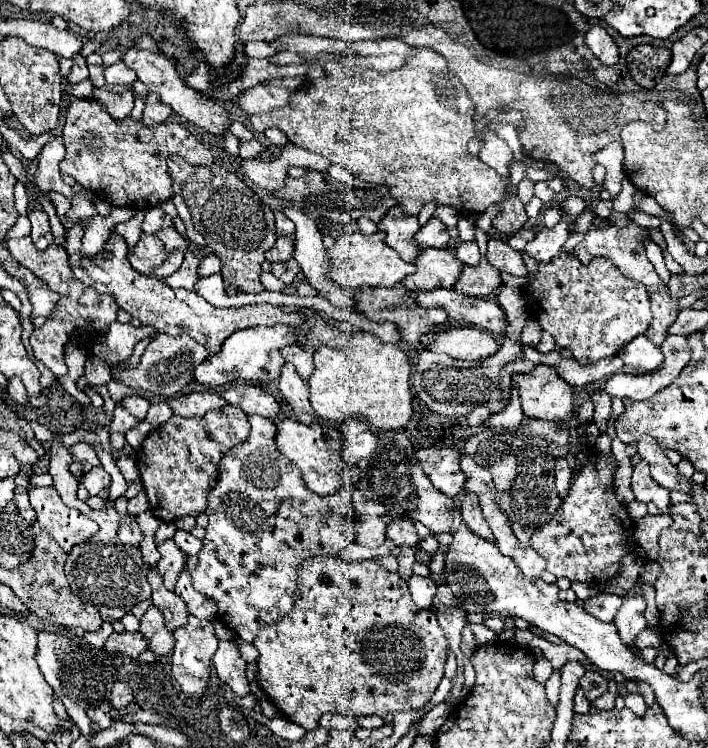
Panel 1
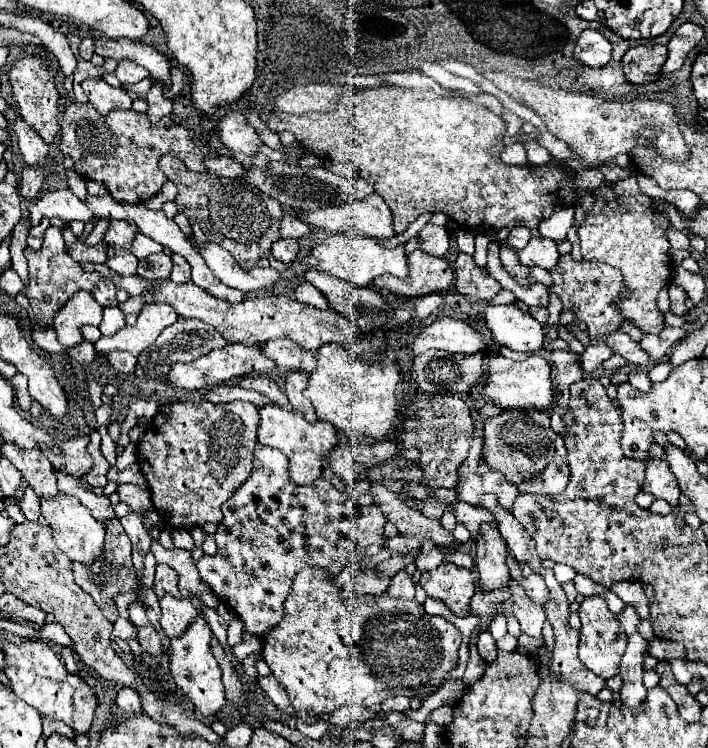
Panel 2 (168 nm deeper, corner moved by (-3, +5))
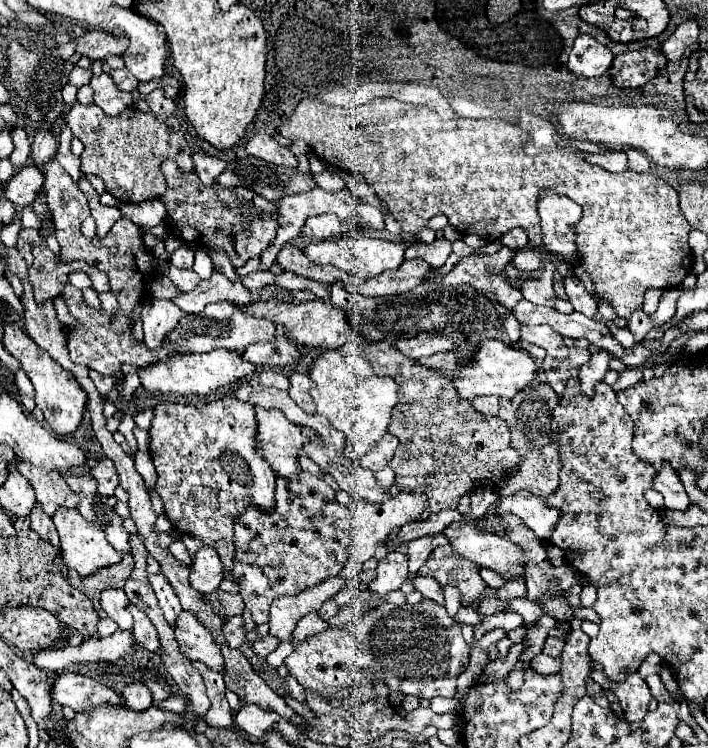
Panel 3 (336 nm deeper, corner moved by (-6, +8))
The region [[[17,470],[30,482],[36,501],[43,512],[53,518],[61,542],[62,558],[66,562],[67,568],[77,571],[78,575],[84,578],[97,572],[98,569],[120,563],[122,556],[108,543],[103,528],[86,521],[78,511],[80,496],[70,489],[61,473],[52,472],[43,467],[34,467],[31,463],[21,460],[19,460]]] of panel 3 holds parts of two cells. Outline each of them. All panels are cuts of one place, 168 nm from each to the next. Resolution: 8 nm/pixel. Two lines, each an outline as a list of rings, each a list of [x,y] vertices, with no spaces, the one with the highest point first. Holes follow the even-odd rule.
[[[21,460],[17,470],[30,482],[37,503],[49,517],[54,518],[60,508],[73,509],[80,506],[80,496],[70,489],[61,473],[34,467]]]
[[[60,508],[53,518],[61,542],[61,552],[64,562],[69,569],[77,571],[80,577],[88,577],[98,569],[120,563],[122,556],[108,543],[106,533],[99,525],[86,521],[78,508]]]

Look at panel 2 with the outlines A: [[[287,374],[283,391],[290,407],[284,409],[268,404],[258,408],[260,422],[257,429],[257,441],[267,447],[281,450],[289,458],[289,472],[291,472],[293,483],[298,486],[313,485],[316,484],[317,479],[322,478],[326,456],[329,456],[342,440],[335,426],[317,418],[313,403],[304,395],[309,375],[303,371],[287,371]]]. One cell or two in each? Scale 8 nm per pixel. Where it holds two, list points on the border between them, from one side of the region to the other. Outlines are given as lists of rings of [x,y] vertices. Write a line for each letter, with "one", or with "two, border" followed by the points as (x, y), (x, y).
A: two, border (289, 408), (297, 410), (309, 422), (318, 419)

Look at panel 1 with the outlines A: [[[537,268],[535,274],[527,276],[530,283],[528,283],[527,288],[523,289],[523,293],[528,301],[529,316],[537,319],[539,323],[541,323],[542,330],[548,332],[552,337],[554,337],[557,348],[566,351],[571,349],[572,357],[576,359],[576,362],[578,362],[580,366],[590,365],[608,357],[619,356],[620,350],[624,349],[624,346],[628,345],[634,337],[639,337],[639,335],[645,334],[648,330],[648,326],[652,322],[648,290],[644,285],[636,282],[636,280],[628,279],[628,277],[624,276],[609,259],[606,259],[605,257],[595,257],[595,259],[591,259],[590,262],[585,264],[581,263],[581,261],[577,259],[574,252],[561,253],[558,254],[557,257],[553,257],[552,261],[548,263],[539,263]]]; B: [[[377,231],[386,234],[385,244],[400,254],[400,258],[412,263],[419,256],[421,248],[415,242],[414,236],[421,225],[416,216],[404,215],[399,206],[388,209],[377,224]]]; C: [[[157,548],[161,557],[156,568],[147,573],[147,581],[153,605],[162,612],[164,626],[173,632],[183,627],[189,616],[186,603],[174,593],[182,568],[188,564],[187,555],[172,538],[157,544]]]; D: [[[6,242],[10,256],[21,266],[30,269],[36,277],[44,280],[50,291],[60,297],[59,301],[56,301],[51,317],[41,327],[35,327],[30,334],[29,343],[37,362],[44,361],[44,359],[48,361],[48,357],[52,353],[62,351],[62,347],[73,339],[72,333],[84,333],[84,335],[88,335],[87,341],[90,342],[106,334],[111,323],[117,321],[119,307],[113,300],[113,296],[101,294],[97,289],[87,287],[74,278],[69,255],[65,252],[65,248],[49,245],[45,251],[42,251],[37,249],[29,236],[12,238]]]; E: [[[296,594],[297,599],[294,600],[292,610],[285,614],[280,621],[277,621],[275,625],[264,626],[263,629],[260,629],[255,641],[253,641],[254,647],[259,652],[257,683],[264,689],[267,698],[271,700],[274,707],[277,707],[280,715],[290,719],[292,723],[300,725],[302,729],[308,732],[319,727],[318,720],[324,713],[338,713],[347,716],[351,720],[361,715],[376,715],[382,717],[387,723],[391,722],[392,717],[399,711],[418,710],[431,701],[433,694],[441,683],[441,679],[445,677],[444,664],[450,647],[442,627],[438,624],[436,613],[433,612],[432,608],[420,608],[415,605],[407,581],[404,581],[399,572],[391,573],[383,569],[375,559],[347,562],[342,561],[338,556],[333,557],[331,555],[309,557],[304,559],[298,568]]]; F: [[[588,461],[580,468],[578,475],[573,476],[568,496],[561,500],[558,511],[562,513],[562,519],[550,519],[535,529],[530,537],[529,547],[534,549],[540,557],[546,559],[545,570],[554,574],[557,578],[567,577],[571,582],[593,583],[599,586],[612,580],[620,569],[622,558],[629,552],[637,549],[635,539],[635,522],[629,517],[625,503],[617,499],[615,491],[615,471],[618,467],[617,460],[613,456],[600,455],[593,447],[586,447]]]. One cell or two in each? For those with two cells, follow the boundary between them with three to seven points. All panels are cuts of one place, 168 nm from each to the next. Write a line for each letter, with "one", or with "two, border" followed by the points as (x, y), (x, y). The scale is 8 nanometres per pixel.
A: one
B: one
C: two, border (156, 568), (162, 583), (173, 592)
D: one
E: one
F: one

